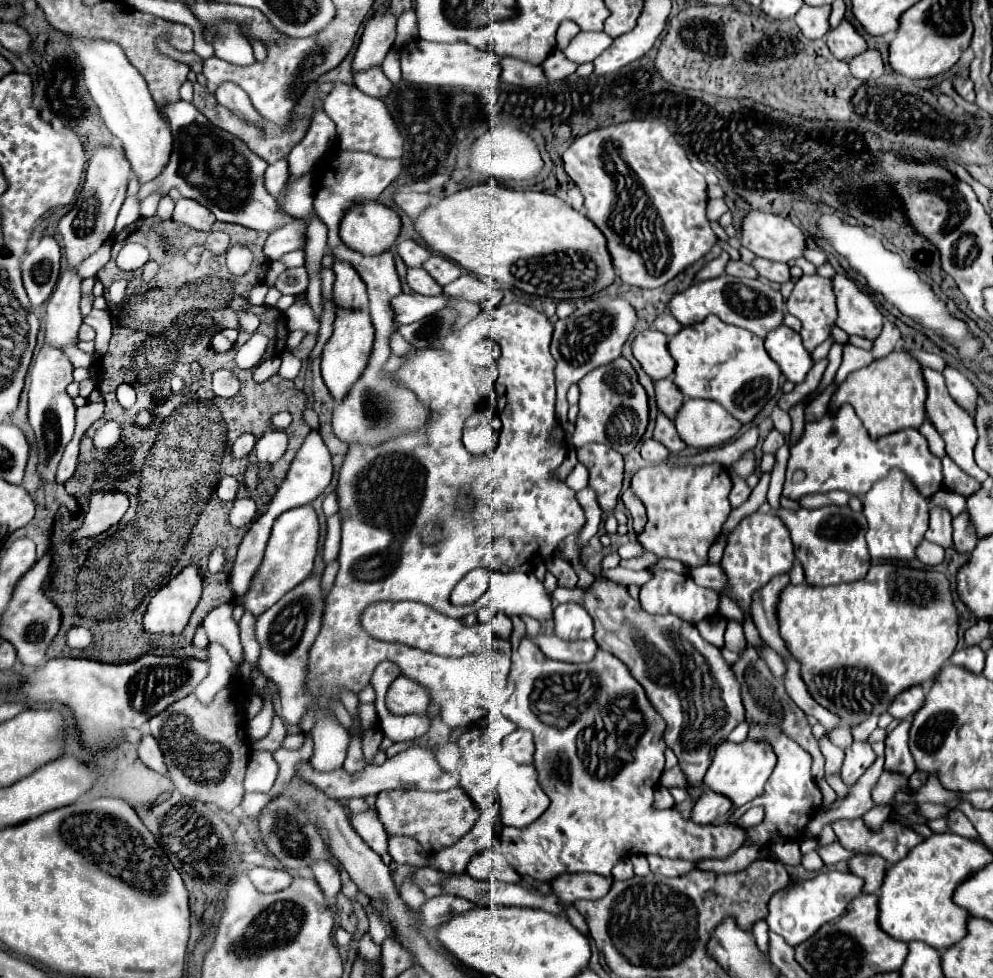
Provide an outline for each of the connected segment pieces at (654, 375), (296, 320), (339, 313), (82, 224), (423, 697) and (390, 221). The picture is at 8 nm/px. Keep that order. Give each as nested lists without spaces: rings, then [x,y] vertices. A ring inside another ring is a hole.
[[[643,330],[643,334],[637,334],[631,344],[633,356],[651,380],[661,380],[673,374],[675,364],[667,352],[667,340],[669,338],[657,330]]]
[[[295,302],[287,312],[287,328],[289,330],[305,330],[309,334],[319,332],[319,322],[315,320],[307,302]]]
[[[336,306],[333,334],[323,346],[323,358],[321,358],[321,374],[335,400],[341,400],[341,396],[345,396],[345,392],[357,382],[357,378],[365,370],[373,348],[373,334],[375,330],[367,310],[349,310]]]
[[[103,144],[93,152],[91,160],[87,162],[85,180],[83,180],[83,186],[77,194],[77,200],[71,206],[71,212],[67,212],[59,220],[59,232],[63,236],[65,258],[67,258],[69,266],[77,268],[79,262],[85,260],[85,256],[95,252],[111,236],[113,226],[115,226],[115,218],[117,218],[119,208],[125,200],[129,174],[131,174],[131,164],[125,158],[123,148]]]
[[[399,676],[387,690],[387,708],[393,714],[423,714],[429,706],[429,696],[417,682]]]
[[[375,200],[355,202],[341,220],[341,240],[361,254],[377,254],[393,246],[399,236],[401,220],[395,210]]]

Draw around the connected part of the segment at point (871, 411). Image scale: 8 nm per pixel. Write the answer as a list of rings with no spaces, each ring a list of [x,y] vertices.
[[[893,350],[889,356],[877,358],[871,364],[851,372],[845,378],[845,382],[841,382],[829,406],[837,408],[845,402],[849,402],[855,408],[857,416],[863,420],[865,428],[873,438],[903,428],[919,428],[925,420],[925,402],[927,402],[923,366],[907,350]]]

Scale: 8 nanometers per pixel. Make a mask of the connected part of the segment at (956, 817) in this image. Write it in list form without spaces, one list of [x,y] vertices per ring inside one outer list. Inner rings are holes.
[[[951,810],[949,816],[951,816],[951,818],[947,818],[947,822],[949,822],[949,830],[951,830],[951,832],[955,832],[955,834],[959,834],[959,836],[963,836],[963,838],[973,838],[973,840],[977,840],[977,830],[973,828],[973,824],[971,824],[959,810]]]

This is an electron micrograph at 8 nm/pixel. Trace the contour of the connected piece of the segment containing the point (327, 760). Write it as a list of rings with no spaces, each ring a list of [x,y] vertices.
[[[321,718],[311,730],[311,736],[315,742],[315,748],[309,764],[317,772],[333,772],[343,768],[351,734],[337,720]]]

